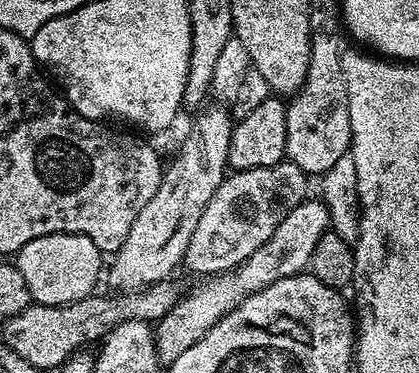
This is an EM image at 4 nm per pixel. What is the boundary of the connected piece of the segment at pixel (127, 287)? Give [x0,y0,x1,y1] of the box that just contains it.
[109,107,234,292]

